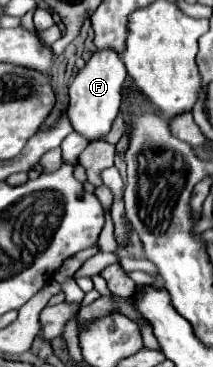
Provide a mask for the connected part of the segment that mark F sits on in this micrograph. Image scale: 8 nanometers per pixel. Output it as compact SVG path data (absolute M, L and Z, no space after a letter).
M102 49L96 51L86 65L76 73L76 77L70 83L70 105L68 105L68 117L72 121L74 131L84 135L88 141L98 141L102 135L106 135L120 111L122 105L122 83L126 79L126 67L114 49Z

